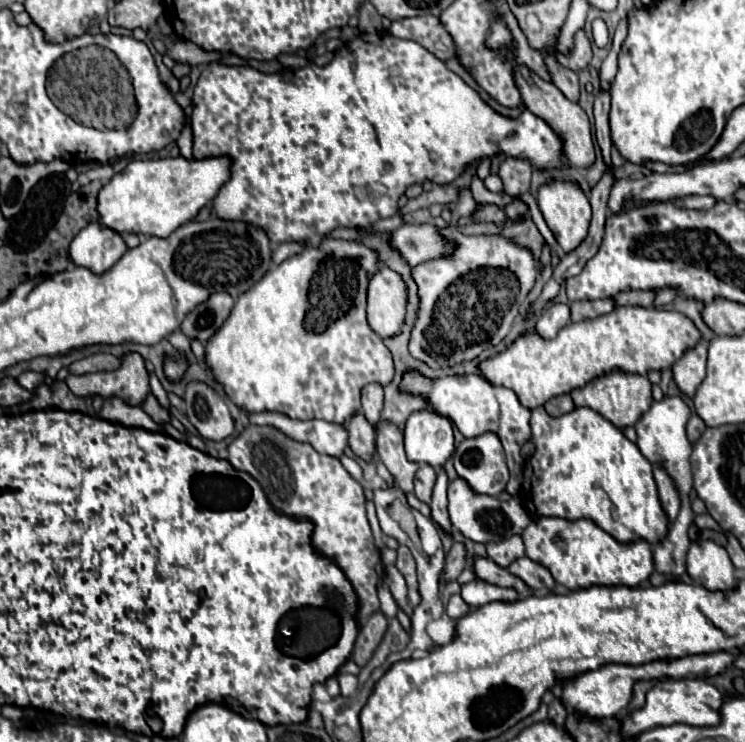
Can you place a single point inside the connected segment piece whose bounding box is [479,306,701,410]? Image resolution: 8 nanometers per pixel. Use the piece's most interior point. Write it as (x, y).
(634, 339)

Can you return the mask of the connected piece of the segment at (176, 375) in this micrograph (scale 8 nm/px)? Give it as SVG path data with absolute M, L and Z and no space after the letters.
M169 358L165 362L165 374L167 374L169 380L179 380L183 376L185 368L187 368L187 362L185 360L171 360Z

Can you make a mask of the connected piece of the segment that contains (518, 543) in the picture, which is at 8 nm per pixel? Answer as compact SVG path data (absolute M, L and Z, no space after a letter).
M511 536L511 538L505 538L503 542L489 542L487 554L495 564L507 568L513 560L525 554L525 546L523 546L521 536Z

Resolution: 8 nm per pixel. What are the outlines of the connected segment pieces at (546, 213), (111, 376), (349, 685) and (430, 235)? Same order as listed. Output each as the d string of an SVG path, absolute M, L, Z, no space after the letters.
M553 180L549 184L543 184L539 186L539 192L537 192L537 204L539 204L539 210L543 212L543 218L549 230L553 232L561 248L565 252L571 252L575 246L579 246L579 242L587 236L587 228L591 220L591 206L587 196L579 188L579 184L567 182L567 180Z
M127 352L121 358L117 370L95 372L65 378L69 390L77 396L100 395L103 398L119 396L133 406L139 406L149 392L149 374L145 370L145 360L139 352Z
M339 674L339 684L341 684L341 696L349 698L357 692L357 676L353 674Z
M405 224L393 230L391 244L401 250L409 266L417 266L435 258L451 258L455 244L445 240L433 224Z

